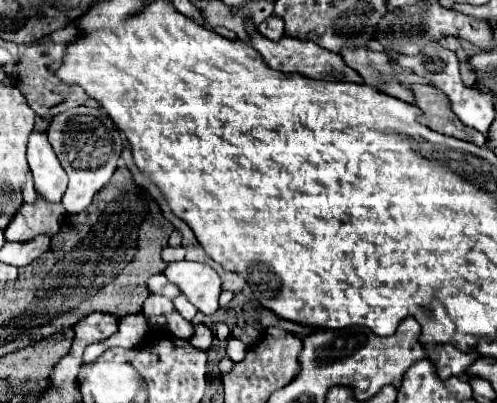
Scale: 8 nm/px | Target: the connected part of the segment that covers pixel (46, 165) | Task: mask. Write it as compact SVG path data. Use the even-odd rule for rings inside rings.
M33 132L29 136L27 162L35 180L37 194L49 202L61 202L67 190L67 174L61 168L45 132Z

